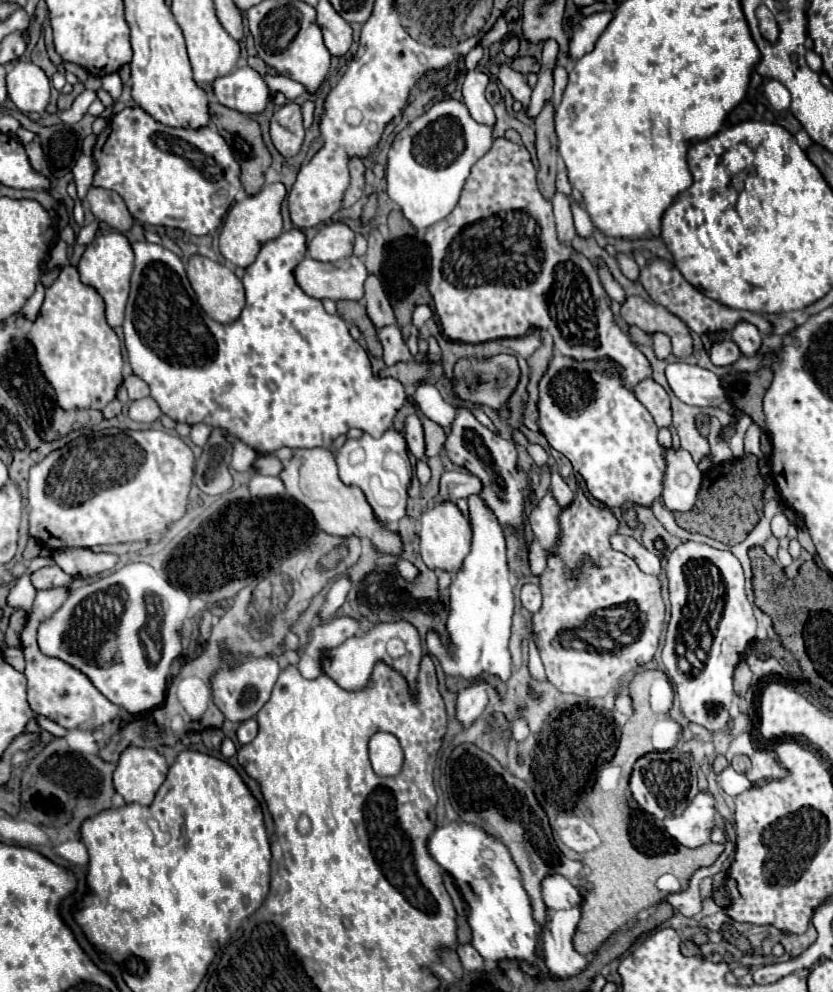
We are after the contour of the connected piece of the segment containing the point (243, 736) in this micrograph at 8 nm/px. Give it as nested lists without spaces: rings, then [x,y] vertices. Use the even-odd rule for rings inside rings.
[[[247,720],[239,726],[237,730],[237,740],[239,744],[249,744],[257,736],[257,720]]]

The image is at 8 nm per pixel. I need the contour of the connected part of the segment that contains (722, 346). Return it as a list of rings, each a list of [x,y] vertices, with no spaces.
[[[723,340],[723,342],[713,344],[709,356],[711,356],[711,362],[715,366],[731,366],[731,364],[735,364],[741,358],[741,352],[739,352],[735,342]]]

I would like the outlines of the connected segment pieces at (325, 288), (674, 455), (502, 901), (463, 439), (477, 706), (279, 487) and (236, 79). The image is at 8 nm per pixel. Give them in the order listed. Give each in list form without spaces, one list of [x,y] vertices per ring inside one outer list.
[[[305,256],[295,268],[299,288],[317,300],[361,300],[367,276],[363,260],[357,256],[337,262],[317,262]]]
[[[665,448],[665,462],[667,476],[661,494],[663,504],[669,510],[687,512],[695,504],[701,486],[701,470],[683,448]]]
[[[449,822],[433,830],[427,840],[433,860],[455,880],[467,902],[467,924],[471,928],[471,946],[485,960],[527,960],[535,952],[537,924],[533,920],[531,900],[523,888],[521,872],[509,850],[483,828],[469,822]]]
[[[459,408],[459,414],[451,424],[451,434],[445,440],[445,450],[453,464],[467,468],[481,480],[483,488],[479,492],[479,498],[495,514],[501,528],[513,530],[513,534],[521,538],[525,534],[525,510],[529,508],[531,500],[531,480],[529,474],[519,468],[515,444],[491,432],[467,408]]]
[[[483,680],[471,684],[467,690],[459,692],[455,704],[455,718],[463,728],[469,728],[485,710],[487,706],[487,690],[491,686]]]
[[[255,474],[249,482],[249,490],[253,496],[279,496],[281,492],[285,492],[285,484],[281,478]]]
[[[249,66],[235,68],[231,74],[213,82],[219,104],[241,114],[259,114],[267,108],[271,92],[265,80]]]

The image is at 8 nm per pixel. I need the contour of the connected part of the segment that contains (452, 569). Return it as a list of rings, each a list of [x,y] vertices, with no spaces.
[[[441,502],[423,512],[419,540],[421,540],[421,558],[427,564],[427,568],[431,570],[441,568],[449,574],[457,574],[463,566],[465,556],[471,550],[471,526],[453,502]]]

